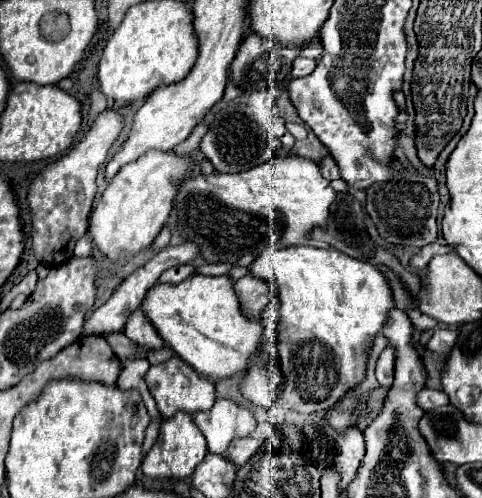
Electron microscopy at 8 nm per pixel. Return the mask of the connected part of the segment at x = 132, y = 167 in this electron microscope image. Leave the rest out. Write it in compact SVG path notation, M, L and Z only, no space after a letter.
M152 150L140 156L140 160L126 164L108 182L108 188L94 206L88 228L94 246L108 262L118 262L124 256L138 254L140 250L148 248L154 242L172 210L172 198L176 196L174 180L186 178L190 174L190 168L192 162L188 156Z

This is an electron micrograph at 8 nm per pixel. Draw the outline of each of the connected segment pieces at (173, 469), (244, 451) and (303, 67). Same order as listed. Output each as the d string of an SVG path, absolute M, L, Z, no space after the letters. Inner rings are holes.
M178 412L174 418L162 422L158 442L154 444L150 454L144 458L142 472L150 476L152 480L164 480L164 478L166 480L186 480L192 476L196 464L200 464L200 460L204 460L206 454L208 454L206 440L202 432L196 428L196 424L192 422L192 416L186 412Z
M240 438L240 440L234 440L232 446L226 448L224 456L228 456L236 466L242 466L246 464L246 460L256 452L256 448L260 448L262 442L256 440L256 438Z
M298 56L298 60L292 62L292 72L290 72L290 76L292 76L292 78L308 76L314 68L316 68L316 60L310 60L310 58L302 58L302 56Z

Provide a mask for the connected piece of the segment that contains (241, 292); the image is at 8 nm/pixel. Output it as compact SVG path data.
M244 276L240 280L234 282L234 290L238 294L238 300L240 300L240 308L244 310L244 314L248 318L260 318L270 296L272 296L272 290L270 286L260 280L260 278L254 278L254 276Z

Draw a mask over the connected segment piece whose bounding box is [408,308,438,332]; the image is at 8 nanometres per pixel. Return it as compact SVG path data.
M410 308L408 310L408 316L410 316L410 320L412 320L412 326L418 330L418 332L422 332L422 330L432 330L432 328L436 328L436 320L432 320L430 316L426 316L426 314L422 314L418 308Z

